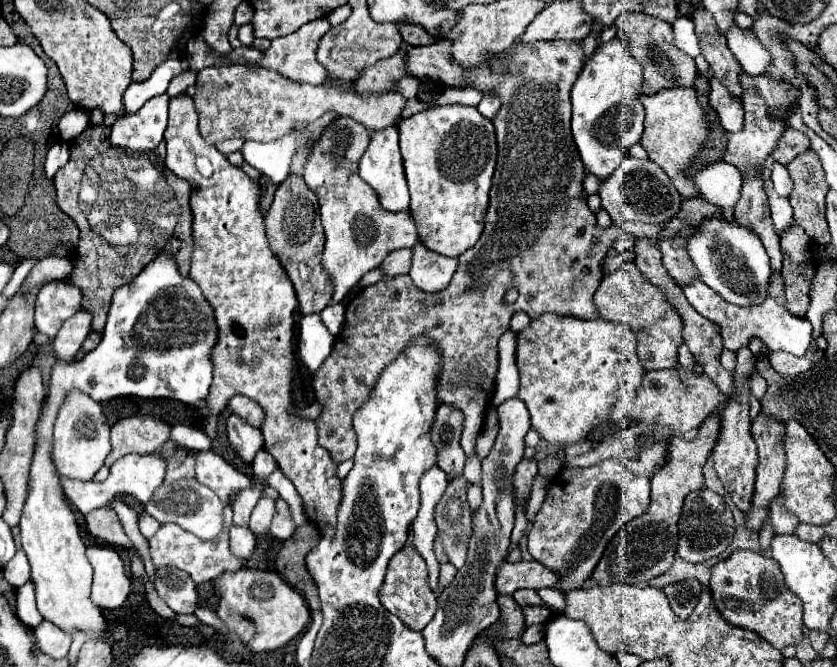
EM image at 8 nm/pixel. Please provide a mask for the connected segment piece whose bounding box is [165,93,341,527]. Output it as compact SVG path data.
M189 95L171 97L169 101L169 125L165 131L167 143L167 159L165 165L181 179L189 181L191 185L191 211L193 214L192 236L195 249L191 257L189 277L199 285L205 301L213 307L215 323L217 323L217 343L211 351L213 361L213 383L207 395L209 415L219 415L227 401L233 395L247 395L249 399L257 401L265 409L265 451L273 455L283 475L295 485L299 495L305 501L305 511L309 521L323 525L333 525L339 497L341 497L341 481L335 477L337 465L321 445L317 443L317 429L313 421L301 419L289 413L291 407L291 381L297 369L295 353L293 353L293 311L297 307L297 297L293 285L277 261L273 257L267 237L265 225L259 211L259 185L249 181L239 167L229 165L227 157L209 145L199 129L197 129L197 113L193 107L193 99Z

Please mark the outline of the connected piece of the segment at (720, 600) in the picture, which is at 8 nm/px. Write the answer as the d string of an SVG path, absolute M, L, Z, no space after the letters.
M733 551L729 559L719 561L711 569L709 589L725 621L735 627L755 631L775 649L795 645L803 639L801 601L797 601L797 597L793 597L793 593L781 585L781 573L769 555L755 551Z

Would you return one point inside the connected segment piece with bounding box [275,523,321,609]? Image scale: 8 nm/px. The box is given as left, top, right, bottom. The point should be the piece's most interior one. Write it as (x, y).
(291, 563)

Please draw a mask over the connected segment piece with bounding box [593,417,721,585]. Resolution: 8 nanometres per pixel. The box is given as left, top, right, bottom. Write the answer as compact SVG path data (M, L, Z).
M707 417L691 443L685 443L679 435L669 437L671 441L667 445L667 461L651 477L651 503L641 517L635 517L627 525L623 525L621 531L607 545L601 561L593 571L593 579L597 581L597 585L649 583L653 577L669 571L677 549L677 521L681 515L683 499L691 491L705 489L701 469L711 455L711 447L717 441L719 427L719 417Z

